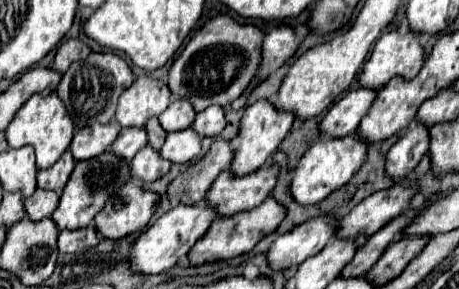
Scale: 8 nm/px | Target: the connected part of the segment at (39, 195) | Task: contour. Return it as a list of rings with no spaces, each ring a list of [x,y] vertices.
[[[36,189],[32,197],[24,199],[24,207],[28,211],[28,217],[32,221],[40,221],[44,217],[50,217],[56,211],[56,205],[60,203],[60,195],[52,189]]]

